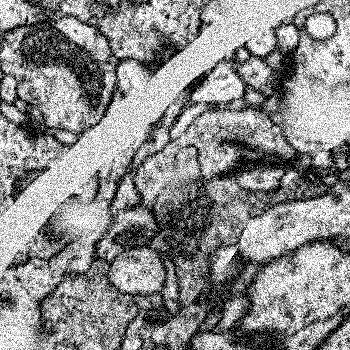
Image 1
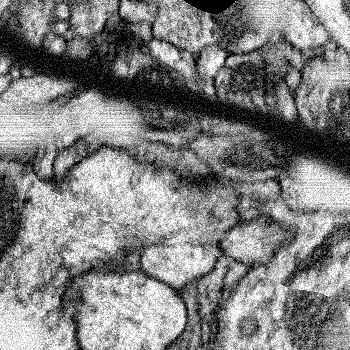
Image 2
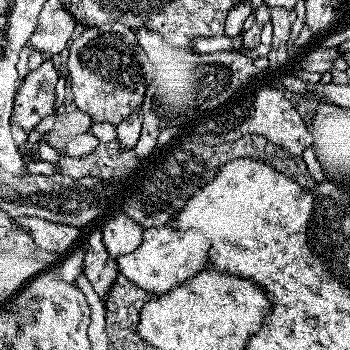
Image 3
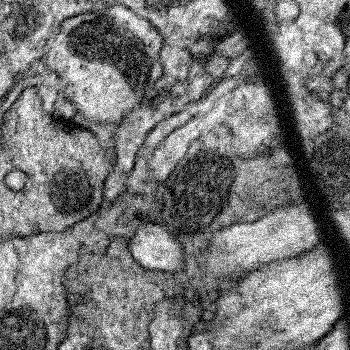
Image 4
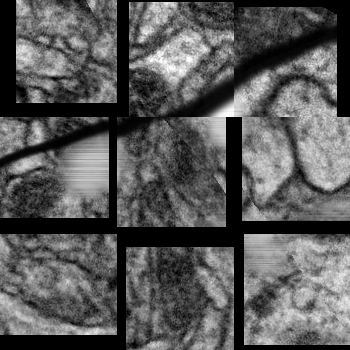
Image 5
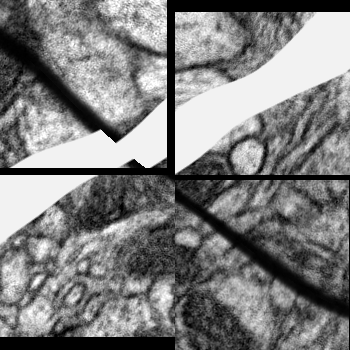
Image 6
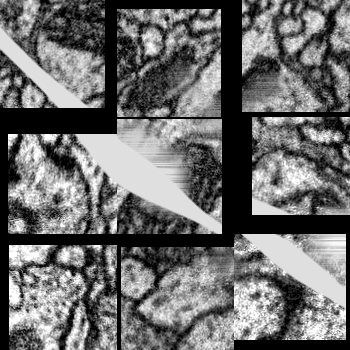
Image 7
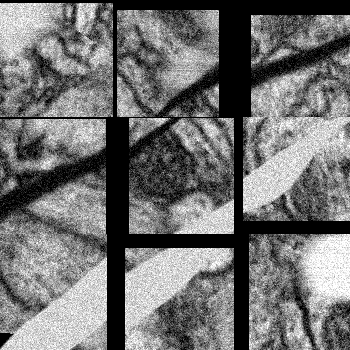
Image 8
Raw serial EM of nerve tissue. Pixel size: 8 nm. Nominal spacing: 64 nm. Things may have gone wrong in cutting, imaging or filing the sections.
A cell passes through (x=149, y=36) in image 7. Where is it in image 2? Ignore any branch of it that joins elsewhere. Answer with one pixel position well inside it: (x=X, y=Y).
(x=210, y=59)

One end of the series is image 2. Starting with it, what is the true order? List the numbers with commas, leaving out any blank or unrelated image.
2, 5, 3, 6, 7, 8, 4, 1

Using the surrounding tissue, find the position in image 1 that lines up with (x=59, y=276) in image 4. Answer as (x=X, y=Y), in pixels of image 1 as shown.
(x=46, y=302)

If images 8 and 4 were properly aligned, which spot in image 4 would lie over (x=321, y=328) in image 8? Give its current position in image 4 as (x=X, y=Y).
(x=48, y=334)

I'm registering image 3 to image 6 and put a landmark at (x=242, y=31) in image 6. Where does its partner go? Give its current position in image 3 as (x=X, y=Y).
(x=151, y=338)

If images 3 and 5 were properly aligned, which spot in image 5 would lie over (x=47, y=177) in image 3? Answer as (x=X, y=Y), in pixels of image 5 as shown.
(x=152, y=327)

